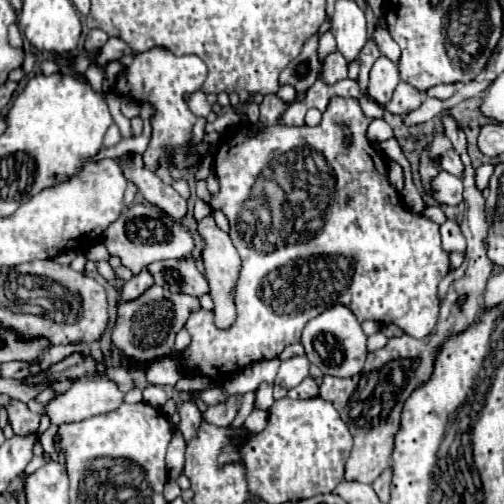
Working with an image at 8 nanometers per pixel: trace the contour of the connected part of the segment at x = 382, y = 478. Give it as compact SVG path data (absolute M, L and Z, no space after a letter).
M388 466L388 468L386 468L386 472L382 472L382 474L373 483L373 488L376 494L378 495L380 500L384 503L389 502L391 482L392 482L392 468Z

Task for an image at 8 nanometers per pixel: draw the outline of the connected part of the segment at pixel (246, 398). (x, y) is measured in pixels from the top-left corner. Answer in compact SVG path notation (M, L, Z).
M248 392L243 395L241 408L230 426L233 428L239 428L242 426L249 414L255 409L255 400L255 392Z

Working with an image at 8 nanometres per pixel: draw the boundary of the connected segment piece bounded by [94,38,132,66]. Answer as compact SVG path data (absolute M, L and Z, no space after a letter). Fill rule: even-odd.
M110 38L110 40L102 46L102 50L98 52L98 56L94 56L94 60L98 60L98 62L104 66L106 62L118 60L118 58L122 58L124 54L132 54L132 48L130 48L124 40L120 40L120 38Z

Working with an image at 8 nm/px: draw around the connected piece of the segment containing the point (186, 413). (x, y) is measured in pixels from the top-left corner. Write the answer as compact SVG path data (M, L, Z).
M188 398L188 400L184 400L184 402L180 404L178 414L180 414L180 432L184 434L184 440L188 442L188 440L196 434L196 430L198 430L198 426L200 426L202 412L198 410L196 400L194 400L194 398Z

